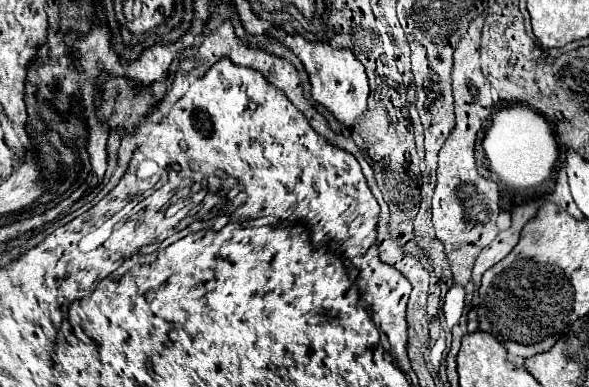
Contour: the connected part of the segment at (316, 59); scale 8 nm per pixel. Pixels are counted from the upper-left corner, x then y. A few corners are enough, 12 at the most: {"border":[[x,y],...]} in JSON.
{"border":[[285,44],[301,58],[313,98],[347,128],[367,110],[369,84],[349,48]]}

